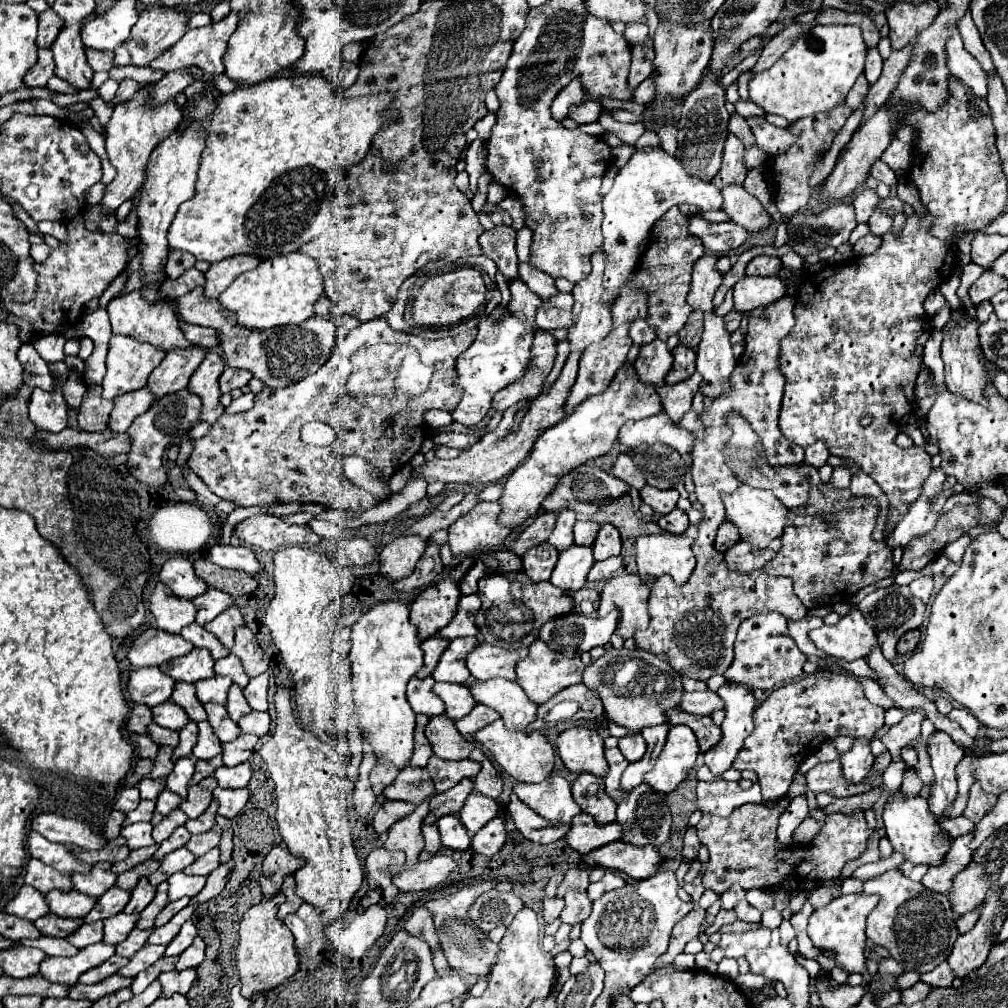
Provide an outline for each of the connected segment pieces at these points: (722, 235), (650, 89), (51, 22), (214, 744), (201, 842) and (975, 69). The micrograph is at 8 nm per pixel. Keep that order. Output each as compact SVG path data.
M701 215L691 217L689 233L699 237L703 241L705 249L713 251L713 253L725 253L725 251L737 249L749 237L749 231L733 221L711 223L711 221L705 221Z
M652 74L646 80L644 80L639 87L635 90L634 100L642 105L648 105L654 101L655 98L655 75Z
M49 7L47 11L39 13L39 35L37 35L37 45L39 47L51 47L51 43L57 37L57 31L61 29L61 19L53 9Z
M199 721L199 741L197 747L193 749L193 757L195 759L213 759L217 755L221 755L221 741L219 737L215 737L215 731L211 729L209 721Z
M215 825L215 827L213 827L211 831L207 831L207 833L191 835L191 839L189 839L189 843L187 843L185 847L187 847L195 857L199 857L199 855L207 853L209 849L217 847L219 841L221 841L221 827Z
M947 25L949 39L945 45L945 55L947 55L947 69L965 81L975 95L987 95L987 85L985 85L985 71L981 69L979 61L965 51L961 35L955 25Z

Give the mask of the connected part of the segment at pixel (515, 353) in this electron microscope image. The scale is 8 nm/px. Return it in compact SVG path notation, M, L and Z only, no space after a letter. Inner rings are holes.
M497 305L487 317L479 321L479 333L473 345L457 359L459 383L465 393L459 405L453 409L453 421L463 425L477 425L489 411L491 399L497 391L505 389L509 383L517 381L531 359L533 343L533 325L525 317L517 317L505 305Z

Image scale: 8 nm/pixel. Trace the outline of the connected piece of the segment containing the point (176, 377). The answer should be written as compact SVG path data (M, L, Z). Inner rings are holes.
M199 345L169 351L167 357L161 361L161 365L157 369L153 369L149 383L147 383L153 389L155 397L159 399L167 393L175 393L179 389L185 389L189 383L189 377L199 367L205 353L207 351Z

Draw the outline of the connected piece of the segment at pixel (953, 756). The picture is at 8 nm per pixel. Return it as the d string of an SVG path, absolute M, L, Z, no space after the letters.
M937 731L929 739L929 755L931 755L931 769L935 773L935 779L931 781L929 789L929 811L941 823L947 817L947 809L953 805L957 797L957 775L955 765L961 761L965 751L953 743L951 737Z

